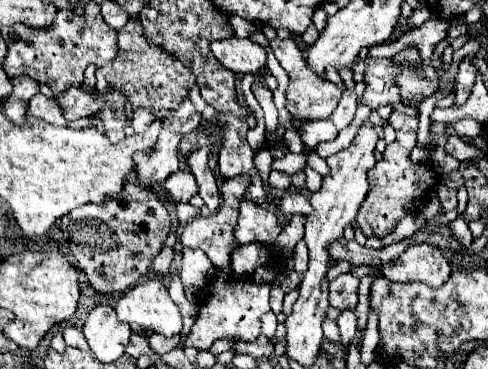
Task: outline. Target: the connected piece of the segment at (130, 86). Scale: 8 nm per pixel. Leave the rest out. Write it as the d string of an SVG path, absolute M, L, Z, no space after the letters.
M129 19L127 25L117 31L117 47L117 57L109 65L97 69L97 89L101 93L121 91L133 107L175 109L175 105L179 105L195 85L195 73L191 73L181 59L147 41L137 19Z

